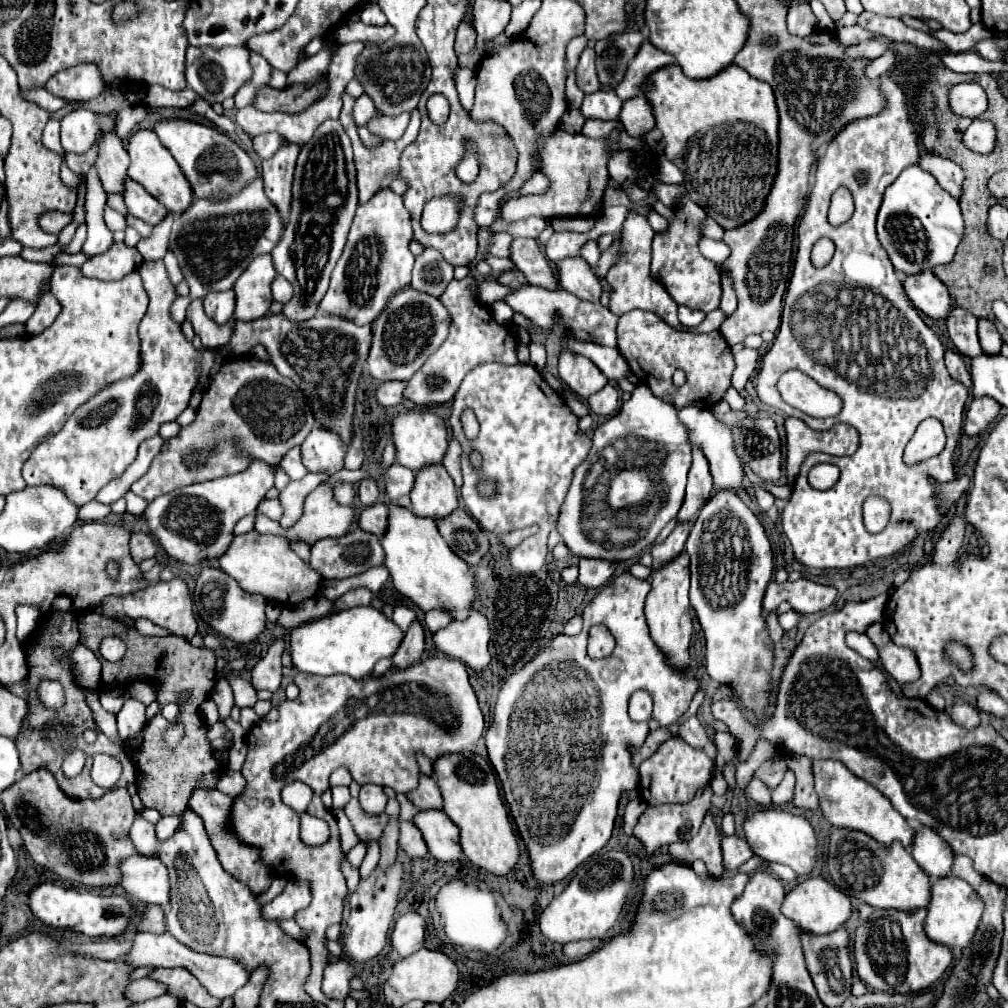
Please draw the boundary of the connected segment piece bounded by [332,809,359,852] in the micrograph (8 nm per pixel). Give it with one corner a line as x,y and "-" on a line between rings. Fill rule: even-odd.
343,809
332,811
335,814
338,823
341,836
341,846
343,846
343,850
345,850
345,852
349,852
349,850
359,842
359,836
355,834
353,826
343,812

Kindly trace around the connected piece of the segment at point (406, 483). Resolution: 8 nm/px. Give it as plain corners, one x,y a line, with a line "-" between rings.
391,464
385,470
385,488
387,488
387,496
391,498
391,502
397,502
403,494
409,494
415,482
415,474
413,470
405,470
405,466
401,464

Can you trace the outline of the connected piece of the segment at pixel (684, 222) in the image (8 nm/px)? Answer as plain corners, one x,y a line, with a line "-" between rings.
687,196
679,202
679,206
675,206
675,220
669,224
669,230
665,234
655,234
653,238
651,272
665,284
667,292
677,304
711,312
719,308
721,278
719,278
719,266
703,258
697,248
697,240
701,238
697,226
703,218
705,212

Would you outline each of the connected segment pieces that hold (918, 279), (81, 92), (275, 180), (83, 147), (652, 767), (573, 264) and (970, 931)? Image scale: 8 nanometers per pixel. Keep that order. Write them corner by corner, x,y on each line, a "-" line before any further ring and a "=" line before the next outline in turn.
929,270
925,274
905,276
903,290
909,302
931,318
943,320
951,310
951,296
947,288
=
81,64
53,76
47,82
47,90
67,100
85,102
99,96
105,90
105,82
101,82
101,70
97,66
=
285,144
273,158
263,160
263,184
265,194
277,206
277,212
281,214
283,226
289,222
289,206
291,206
291,186
293,186
293,170
295,160
299,154
297,144
=
85,108
71,110
61,118
63,150
77,152
77,154
87,152
93,146
99,130
101,130
99,120
91,110
85,110
=
671,736
669,740
665,740
657,752
653,756
649,756
641,768
639,768
639,796
651,804
651,806
659,806
659,804
675,804
675,802
687,802
695,796
695,792
703,786
707,786
711,782
713,776
713,766
715,762
705,754
705,750
697,750
693,746
689,746
687,742
683,742
679,736
=
567,258
567,260
559,262
555,268
557,268
557,276
559,276
563,290
567,290
587,302
601,300
603,286
597,280
591,266
583,258
=
949,876
949,878
937,878
931,884
931,900
927,906
927,918
925,918
925,932
933,942
945,944
951,950
963,950
971,944
975,928
983,914
983,900
977,896
977,892
961,878

